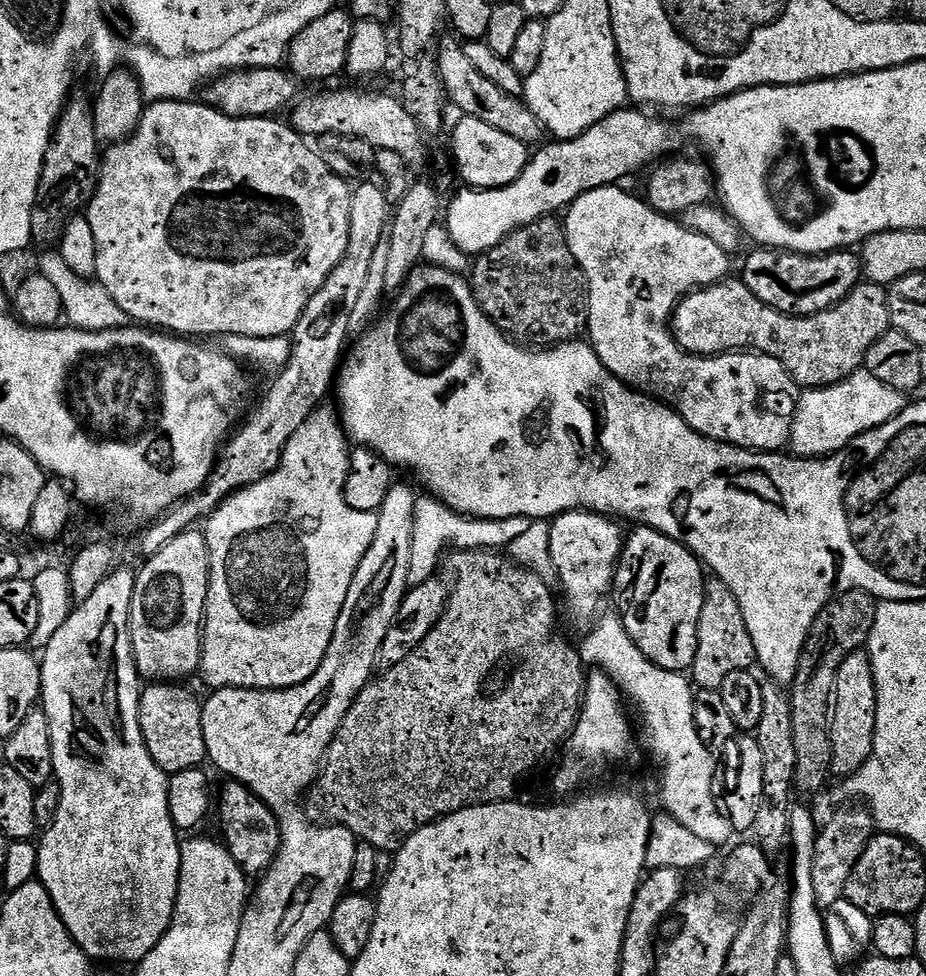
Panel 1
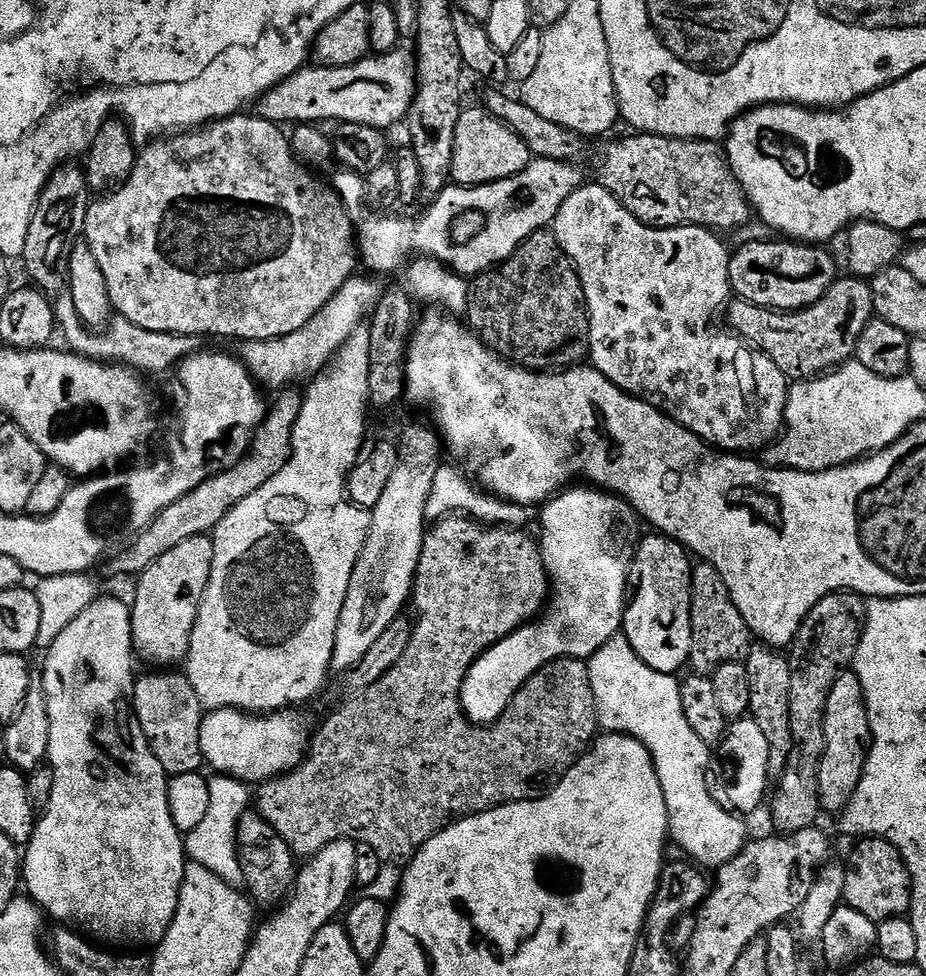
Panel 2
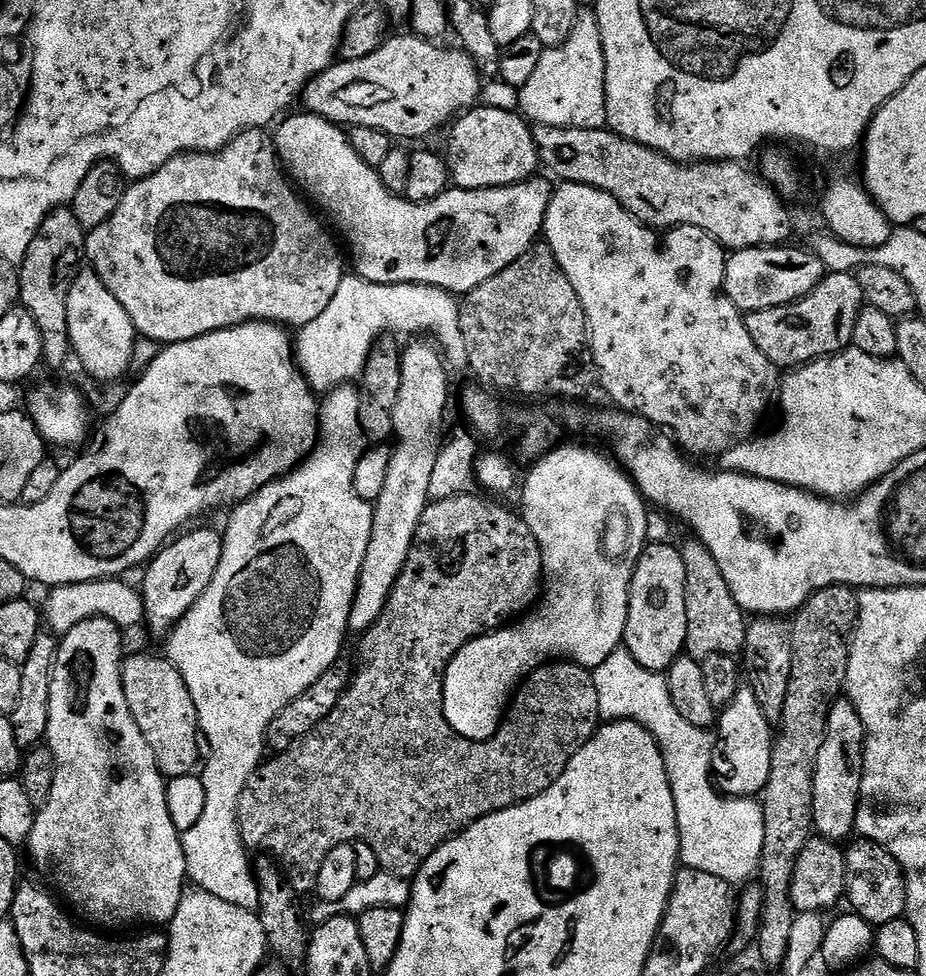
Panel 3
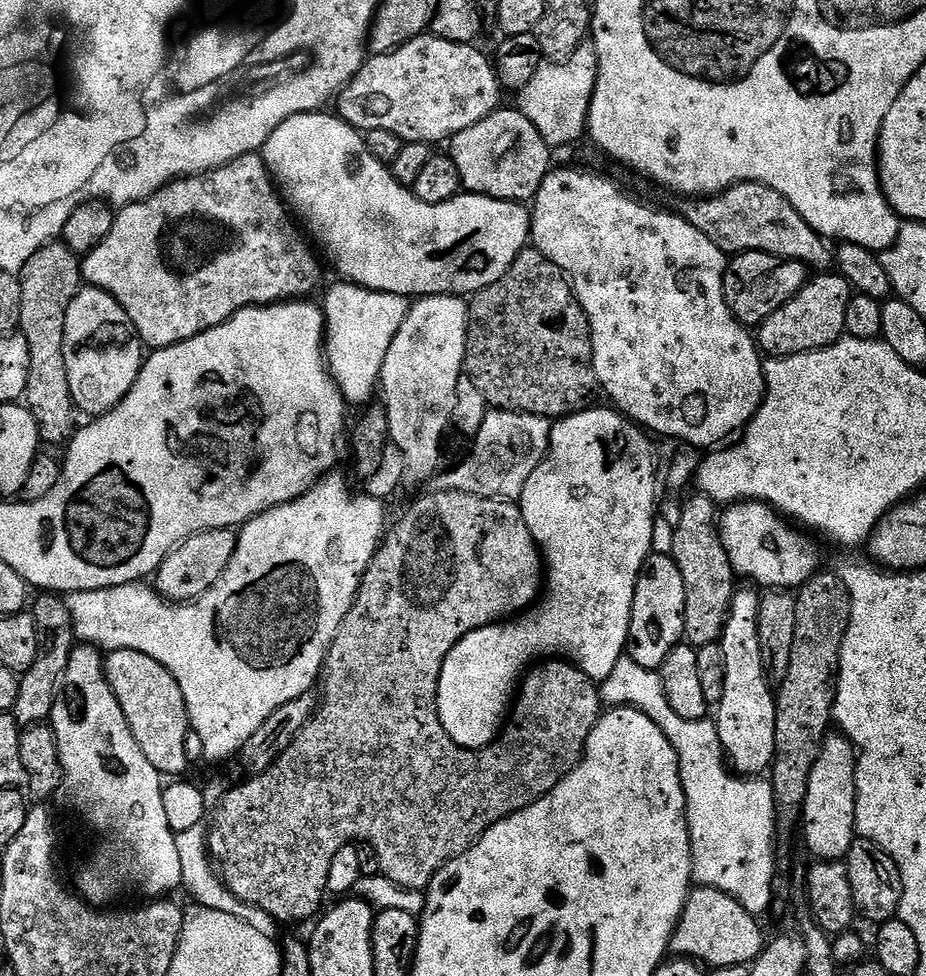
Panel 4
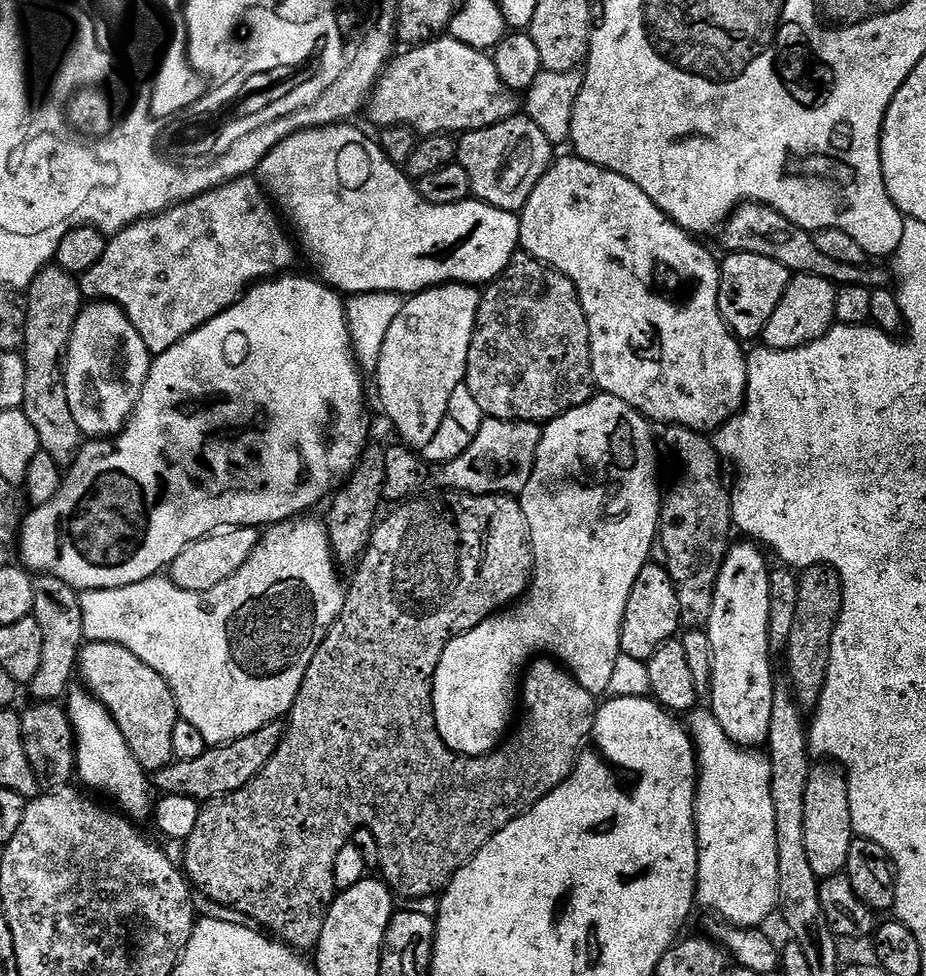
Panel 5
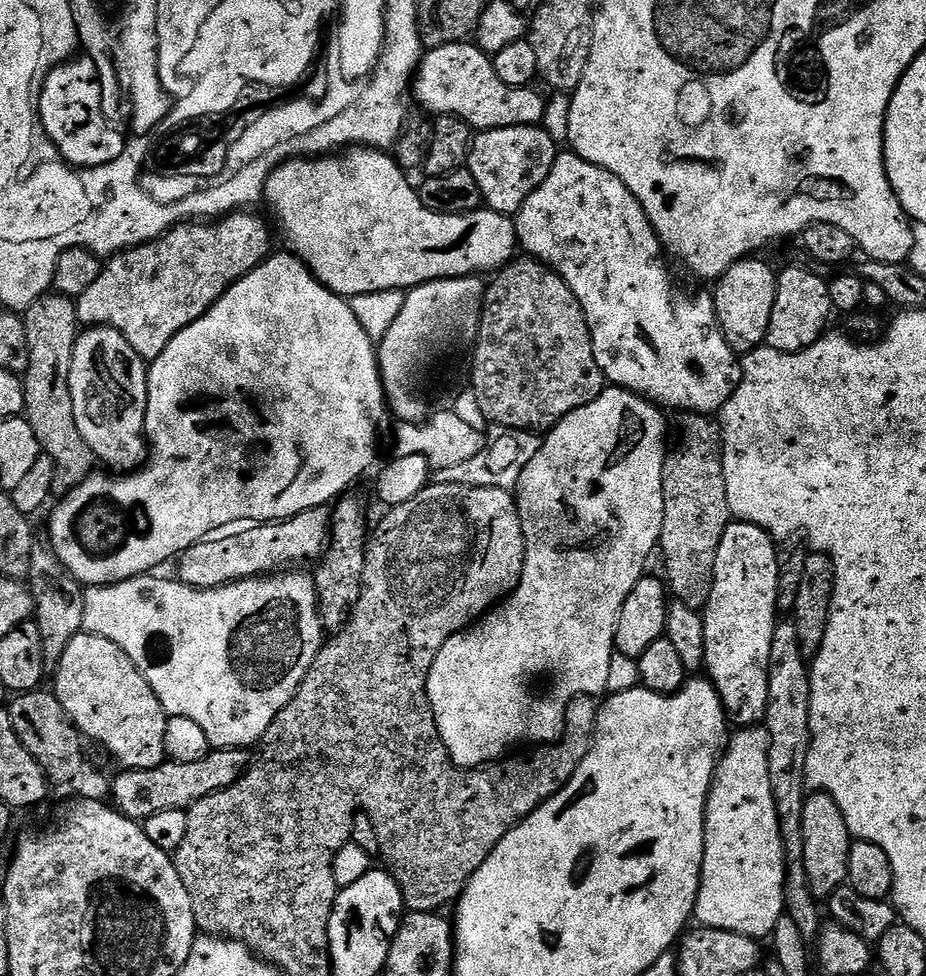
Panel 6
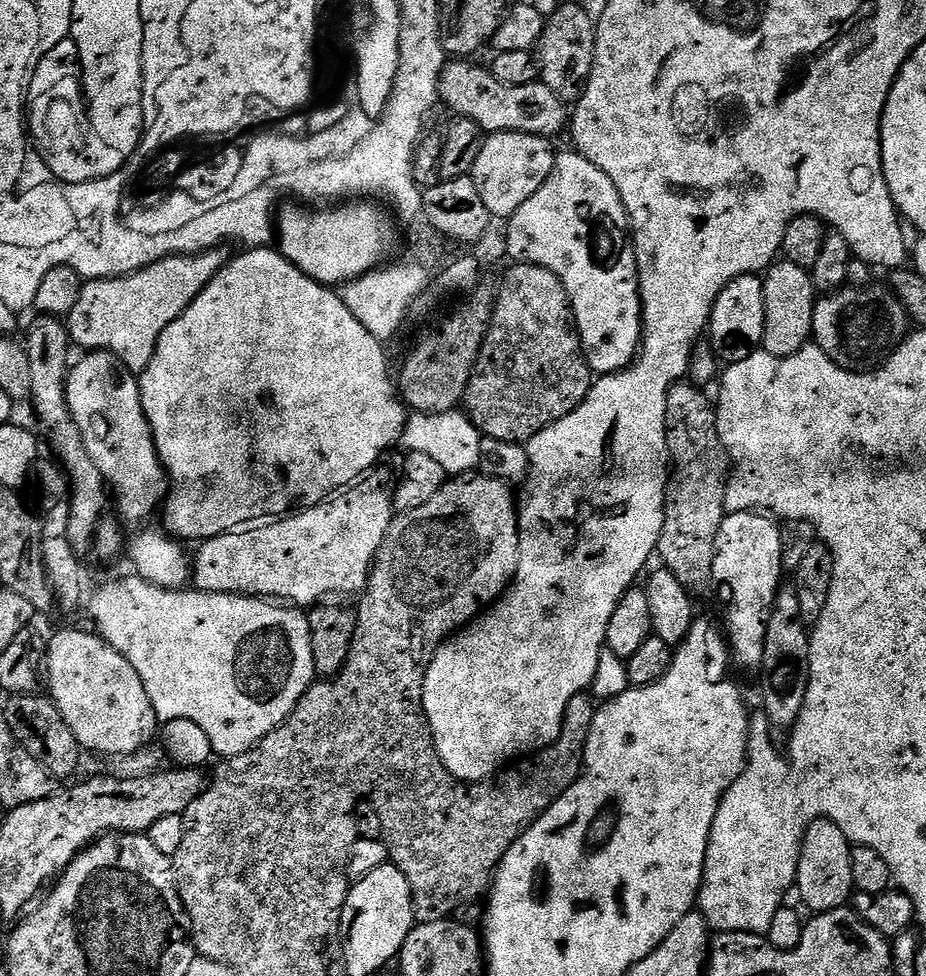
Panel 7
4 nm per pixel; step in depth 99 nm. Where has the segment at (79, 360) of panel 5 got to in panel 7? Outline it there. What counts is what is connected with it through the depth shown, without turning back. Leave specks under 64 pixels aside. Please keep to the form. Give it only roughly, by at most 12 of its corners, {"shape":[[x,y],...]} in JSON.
{"shape":[[114,354],[68,373],[70,414],[119,519],[170,485],[140,381]]}

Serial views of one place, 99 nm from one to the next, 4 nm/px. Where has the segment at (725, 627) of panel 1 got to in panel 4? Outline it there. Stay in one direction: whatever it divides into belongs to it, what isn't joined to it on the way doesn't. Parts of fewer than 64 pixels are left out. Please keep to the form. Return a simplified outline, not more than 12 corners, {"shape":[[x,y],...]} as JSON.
{"shape":[[718,505],[680,508],[670,555],[686,586],[684,640],[719,641],[738,577]]}

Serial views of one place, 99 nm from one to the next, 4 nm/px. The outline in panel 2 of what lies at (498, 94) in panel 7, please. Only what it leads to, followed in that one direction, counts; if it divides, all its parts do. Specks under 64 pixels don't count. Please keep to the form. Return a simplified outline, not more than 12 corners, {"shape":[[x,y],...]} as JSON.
{"shape":[[413,57],[305,66],[259,99],[281,126],[407,121]]}

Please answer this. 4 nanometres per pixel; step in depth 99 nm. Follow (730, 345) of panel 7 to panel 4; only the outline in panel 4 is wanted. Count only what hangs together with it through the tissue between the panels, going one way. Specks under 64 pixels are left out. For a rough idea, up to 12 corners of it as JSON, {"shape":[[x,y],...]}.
{"shape":[[741,252],[724,297],[741,324],[759,326],[809,279],[797,260]]}

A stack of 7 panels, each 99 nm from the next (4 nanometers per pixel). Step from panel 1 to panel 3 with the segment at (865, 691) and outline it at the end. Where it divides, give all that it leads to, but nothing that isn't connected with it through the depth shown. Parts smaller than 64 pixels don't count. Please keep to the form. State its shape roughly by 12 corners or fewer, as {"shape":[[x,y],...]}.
{"shape":[[834,702],[814,766],[819,839],[856,832],[862,718]]}

